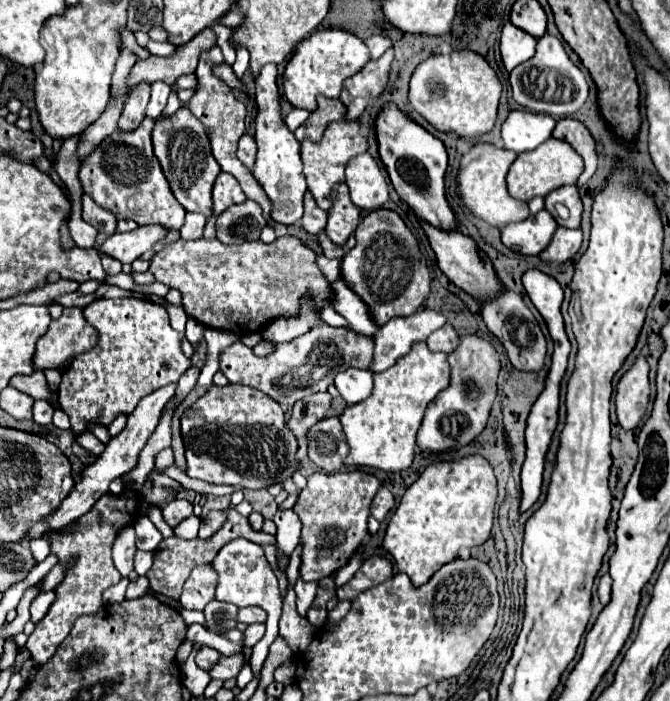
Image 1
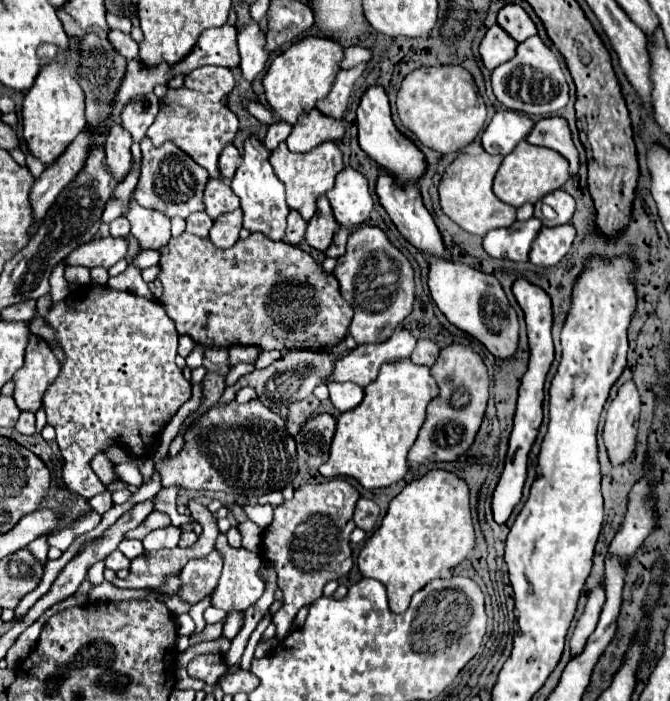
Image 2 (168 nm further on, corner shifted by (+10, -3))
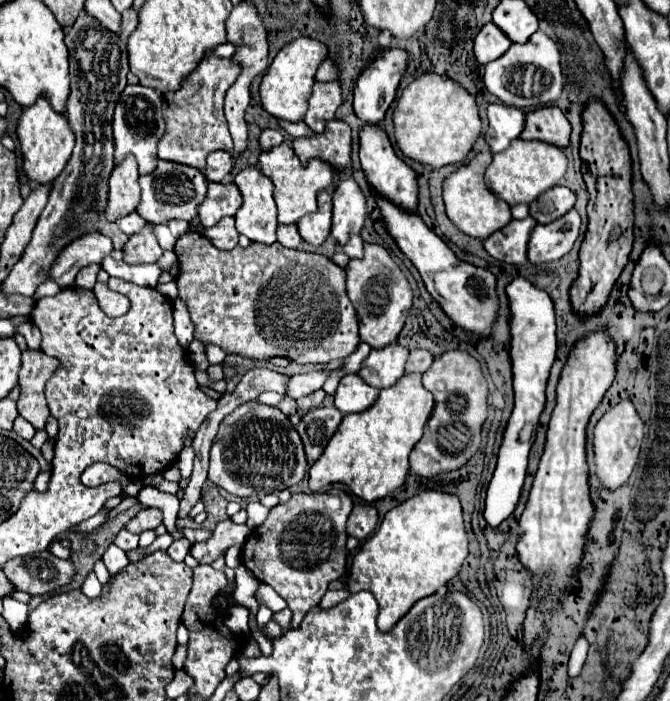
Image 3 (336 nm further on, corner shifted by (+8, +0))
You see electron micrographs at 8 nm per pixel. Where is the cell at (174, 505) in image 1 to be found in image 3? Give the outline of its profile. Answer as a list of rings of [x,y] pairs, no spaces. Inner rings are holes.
[[[142,509],[136,517],[128,521],[128,531],[142,533],[148,529],[156,529],[162,523],[162,513],[158,509]]]

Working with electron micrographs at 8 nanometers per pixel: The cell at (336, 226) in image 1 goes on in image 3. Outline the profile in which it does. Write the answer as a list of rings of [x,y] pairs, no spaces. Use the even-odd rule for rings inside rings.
[[[328,191],[318,193],[318,211],[302,217],[296,227],[300,237],[310,245],[322,245],[330,235],[332,225],[332,197]]]

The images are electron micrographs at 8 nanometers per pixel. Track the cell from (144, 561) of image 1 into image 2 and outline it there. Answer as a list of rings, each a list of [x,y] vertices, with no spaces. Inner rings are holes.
[[[114,550],[108,558],[106,558],[106,566],[114,572],[118,570],[124,570],[124,568],[130,568],[130,560],[120,552],[120,550]]]

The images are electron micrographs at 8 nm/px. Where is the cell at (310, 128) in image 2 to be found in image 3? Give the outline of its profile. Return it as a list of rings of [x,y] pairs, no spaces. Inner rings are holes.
[[[334,119],[328,121],[324,133],[294,139],[292,147],[304,165],[310,159],[322,159],[336,171],[342,171],[350,163],[350,141],[350,127],[344,121]]]

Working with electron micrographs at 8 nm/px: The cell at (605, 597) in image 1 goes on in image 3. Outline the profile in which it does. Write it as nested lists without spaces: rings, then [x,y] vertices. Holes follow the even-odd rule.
[[[580,637],[578,643],[576,643],[576,647],[572,649],[572,655],[570,655],[570,661],[568,661],[568,677],[570,679],[574,679],[574,677],[580,675],[586,653],[588,653],[588,641],[584,641],[584,637]]]

